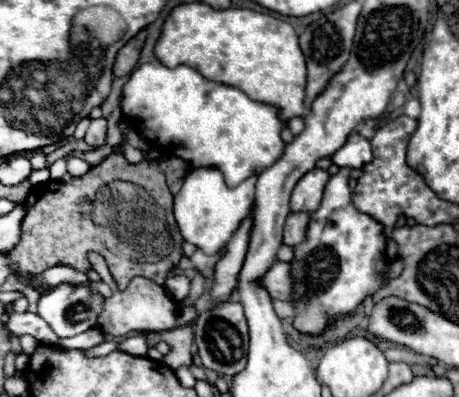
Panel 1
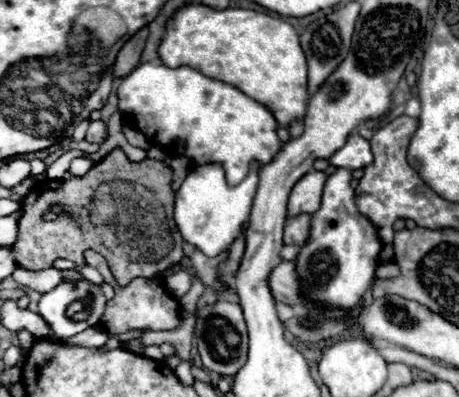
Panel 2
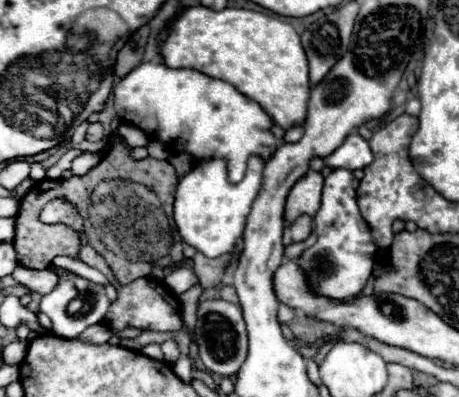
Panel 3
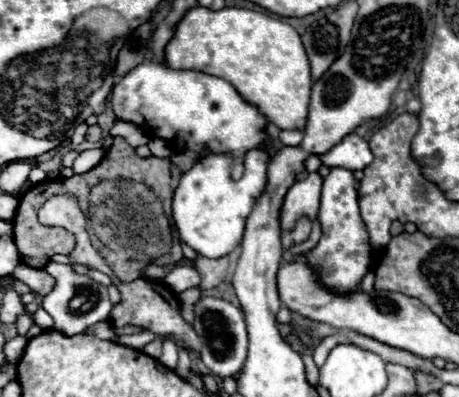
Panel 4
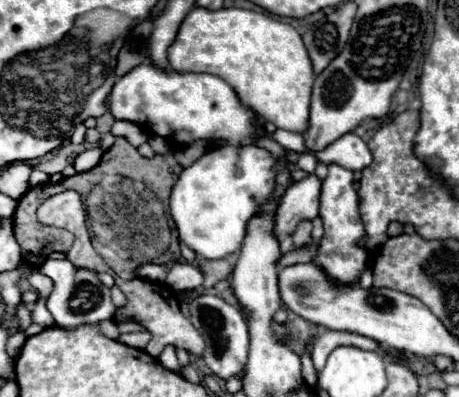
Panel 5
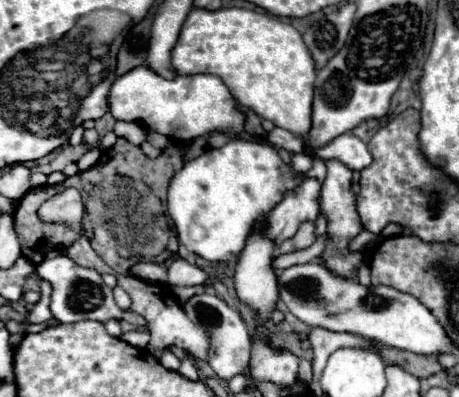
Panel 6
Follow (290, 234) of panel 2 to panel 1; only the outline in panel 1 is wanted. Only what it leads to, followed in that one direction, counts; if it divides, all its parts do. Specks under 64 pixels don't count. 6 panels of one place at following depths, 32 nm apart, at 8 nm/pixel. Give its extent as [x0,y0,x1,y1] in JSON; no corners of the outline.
[284,212,310,246]

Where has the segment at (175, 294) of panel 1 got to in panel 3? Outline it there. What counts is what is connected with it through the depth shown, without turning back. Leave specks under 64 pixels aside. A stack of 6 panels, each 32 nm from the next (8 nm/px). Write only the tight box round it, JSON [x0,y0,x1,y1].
[164,266,198,296]

